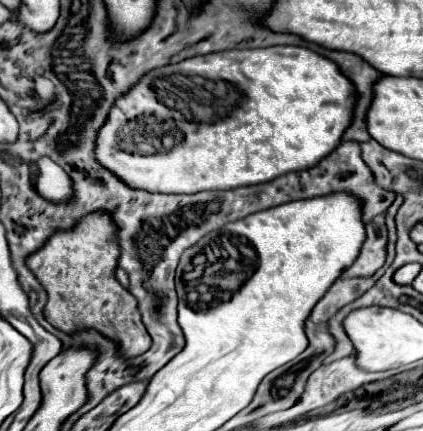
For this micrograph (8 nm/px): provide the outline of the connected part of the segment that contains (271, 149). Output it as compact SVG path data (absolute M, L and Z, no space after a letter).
M268 46L268 48L254 48L254 50L228 50L228 52L214 52L206 56L194 56L188 60L182 60L178 64L168 64L156 70L150 70L144 78L138 80L138 84L110 110L110 116L104 124L104 130L100 130L98 136L98 148L96 158L112 170L118 172L118 176L132 188L144 188L148 192L164 192L164 194L192 194L200 190L232 190L238 186L252 186L270 182L278 176L284 176L288 172L298 172L304 168L316 166L322 158L332 154L334 148L342 142L342 134L350 128L352 116L354 116L354 84L340 72L340 68L302 46Z

